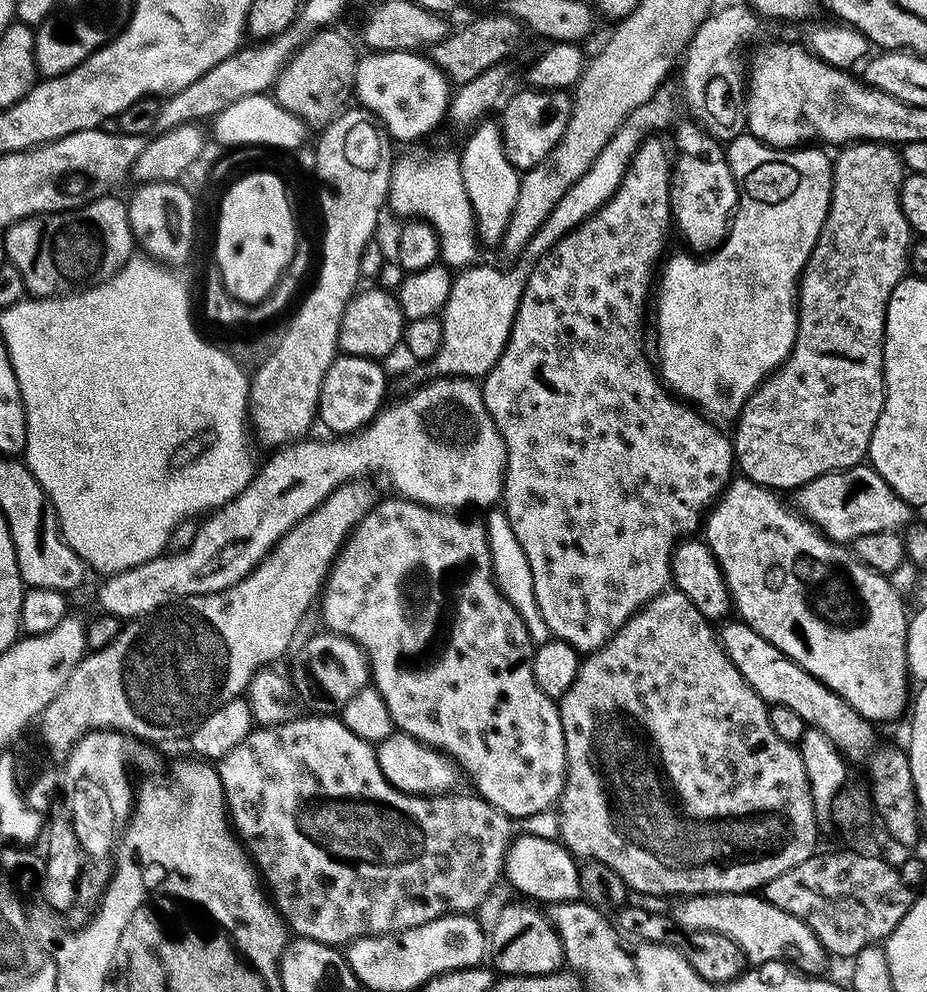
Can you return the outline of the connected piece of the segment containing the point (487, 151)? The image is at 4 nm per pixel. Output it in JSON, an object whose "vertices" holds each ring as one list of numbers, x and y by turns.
{"vertices":[[477,123,471,129,472,137,465,142,464,153,461,151,458,156,466,194,472,203,472,213,481,241,496,240,505,235,512,211,516,209,522,179,521,173,508,160,501,125,484,123]]}

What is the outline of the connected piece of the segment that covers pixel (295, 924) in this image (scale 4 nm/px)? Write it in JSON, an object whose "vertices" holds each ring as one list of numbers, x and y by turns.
{"vertices":[[308,714,305,717,297,716,286,723,253,727,248,736,242,738,242,742,234,746,234,750,230,750,230,754,218,761,224,803,234,831,242,841,253,865,258,869,275,903,276,911,284,917,285,925,297,937,305,940,317,940,329,946,347,946,363,936,385,936,391,932,401,932,437,920,439,916,475,913,475,908,491,894,496,879,501,879,508,845,514,839,513,821,475,794,427,797,399,792,382,774,375,747,367,740,358,738,358,734,347,728,343,720,332,714]]}

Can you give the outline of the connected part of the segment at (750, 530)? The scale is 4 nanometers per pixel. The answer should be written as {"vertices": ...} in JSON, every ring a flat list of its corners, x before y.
{"vertices":[[733,479,725,487,718,503,707,513,702,524,703,539,712,555,715,556,720,571,724,574,724,581,728,584,730,604,735,615,750,625,762,638,766,638,774,646,778,646,778,650,782,650,782,654,786,654,786,658,790,658,795,664,802,666,802,670,814,674,814,678,818,678,818,682,822,682,827,688,834,690,834,694,838,694,846,702,850,702,850,706,854,706,854,710,858,710,858,714,862,714,862,718,879,722,879,720,896,720,903,712,905,715,910,704,910,692,908,696,910,677,908,659,906,658,906,638,908,637,910,612,909,609,904,609,905,597,898,591,895,583,885,573,876,572,868,564,865,564,851,547,829,540,811,520,797,514,791,507,789,507,790,509,784,508,783,502,776,497,779,495,775,491,765,490,759,486,744,488,745,481,743,479,740,479,741,481,735,480]]}

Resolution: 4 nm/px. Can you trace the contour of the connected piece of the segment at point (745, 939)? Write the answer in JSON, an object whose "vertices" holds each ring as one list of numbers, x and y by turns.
{"vertices":[[714,892,696,893,694,896,677,899,670,909,670,915,676,924,684,929,710,930,730,937,743,952,745,961,752,966,773,963,777,960,788,960,792,953,796,958,795,967,805,975,820,976,830,961,829,953,814,935,813,930,800,918,778,908,763,897,763,895,746,892]]}

